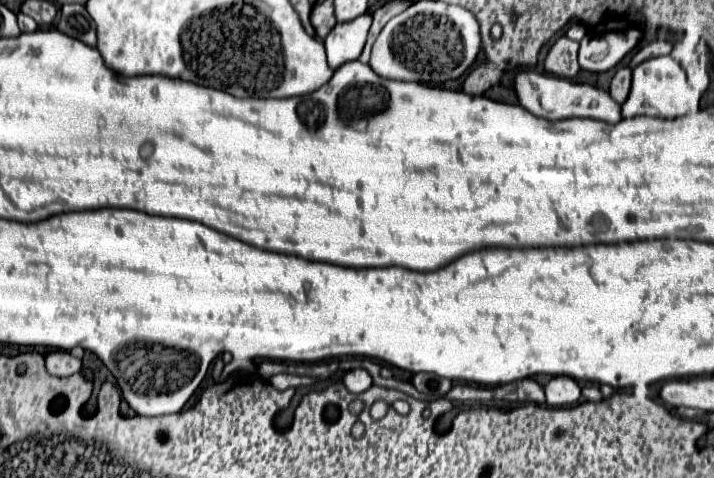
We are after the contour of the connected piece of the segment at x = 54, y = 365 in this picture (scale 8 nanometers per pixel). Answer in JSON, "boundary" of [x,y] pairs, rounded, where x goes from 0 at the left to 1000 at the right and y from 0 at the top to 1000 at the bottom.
{"boundary":[[[88,732],[66,741],[63,757],[66,757],[69,782],[74,787],[99,787],[113,774],[113,753],[102,749],[97,736],[88,736]]]}

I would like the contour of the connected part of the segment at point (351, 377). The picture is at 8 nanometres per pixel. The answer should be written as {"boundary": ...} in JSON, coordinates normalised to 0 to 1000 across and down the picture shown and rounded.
{"boundary":[[[500,770],[500,774],[486,778],[478,795],[480,795],[483,812],[486,812],[489,820],[494,820],[494,824],[506,824],[506,820],[511,820],[511,816],[522,803],[517,778],[508,774],[508,770]]]}

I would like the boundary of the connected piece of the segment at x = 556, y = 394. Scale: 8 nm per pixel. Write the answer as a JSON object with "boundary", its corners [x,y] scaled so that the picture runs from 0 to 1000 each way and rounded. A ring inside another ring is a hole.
{"boundary":[[[777,787],[763,808],[763,828],[769,849],[800,849],[811,841],[814,812],[797,787]]]}

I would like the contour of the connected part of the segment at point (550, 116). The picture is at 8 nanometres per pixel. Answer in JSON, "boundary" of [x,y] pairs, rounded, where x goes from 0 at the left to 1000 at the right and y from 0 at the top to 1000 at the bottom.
{"boundary":[[[732,146],[718,167],[727,218],[744,234],[746,243],[763,251],[791,251],[791,247],[831,247],[853,259],[864,259],[870,251],[870,222],[859,218],[859,205],[825,176],[805,176],[794,163],[780,163],[772,155],[755,155],[749,146]]]}

